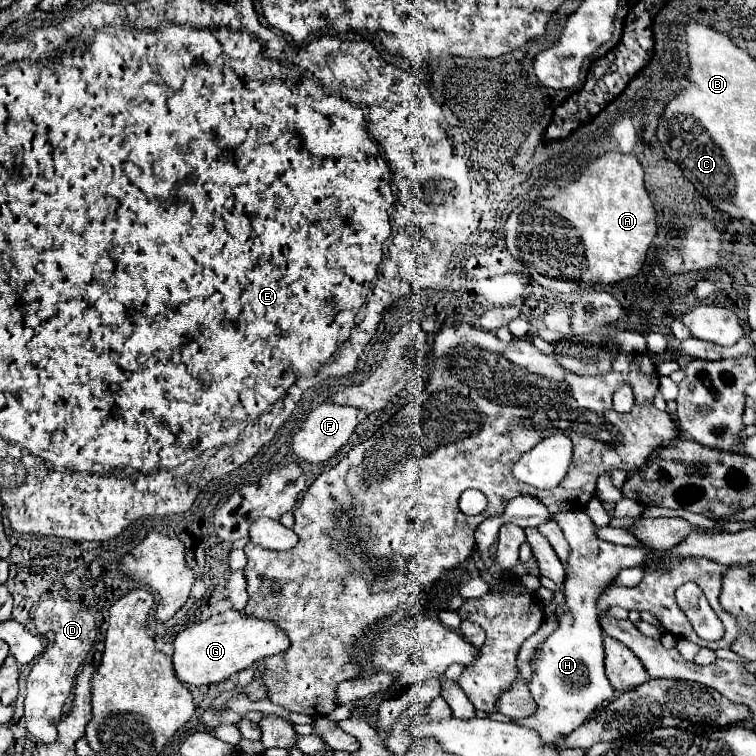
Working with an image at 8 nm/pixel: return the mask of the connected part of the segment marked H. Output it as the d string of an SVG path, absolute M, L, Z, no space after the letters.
M561 511L553 515L553 521L559 523L571 545L571 555L565 565L565 597L571 613L557 617L559 627L539 645L531 659L533 677L529 681L529 691L535 699L535 713L513 721L521 727L537 731L545 745L555 745L561 741L583 721L587 721L599 705L613 699L615 689L603 667L603 631L599 627L599 611L595 601L605 587L615 583L621 569L643 567L647 557L653 555L653 549L645 545L621 547L593 537L595 525L583 511Z

